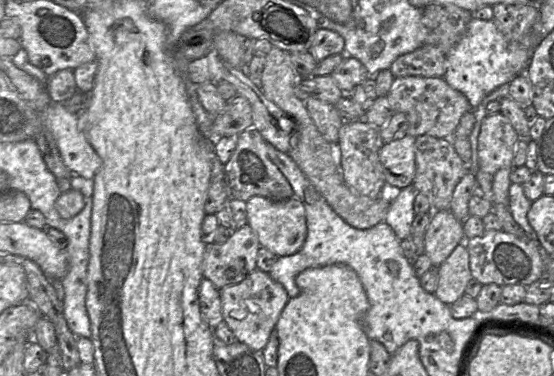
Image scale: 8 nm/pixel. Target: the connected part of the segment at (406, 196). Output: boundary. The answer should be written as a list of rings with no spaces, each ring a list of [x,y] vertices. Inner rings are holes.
[[[409,186],[392,194],[385,222],[400,241],[411,238],[411,226],[415,217],[414,200],[417,191]]]

